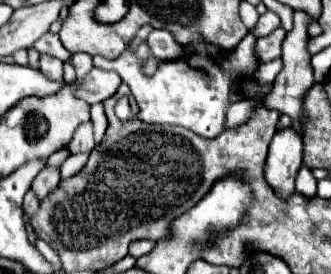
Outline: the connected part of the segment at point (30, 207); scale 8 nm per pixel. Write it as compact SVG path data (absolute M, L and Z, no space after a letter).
M28 190L26 192L26 196L24 196L24 212L32 218L34 214L36 214L36 210L38 210L38 198L36 198L36 194L32 192L32 190Z

